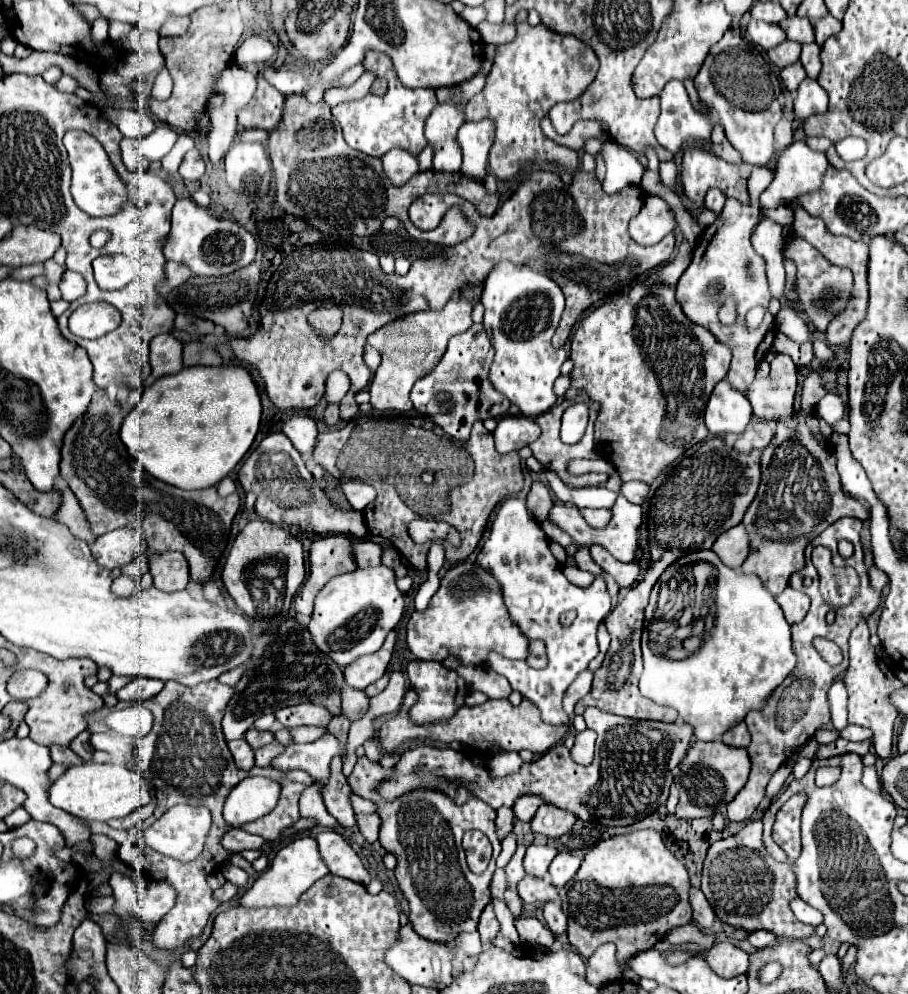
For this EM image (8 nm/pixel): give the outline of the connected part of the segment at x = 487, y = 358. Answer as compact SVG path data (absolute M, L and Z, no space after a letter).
M474 324L464 334L452 336L442 362L430 374L418 380L410 392L410 400L416 412L428 416L454 442L464 444L470 438L470 430L476 420L500 418L510 408L510 402L500 392L496 392L488 380L492 360L494 360L494 346L486 336L482 324Z

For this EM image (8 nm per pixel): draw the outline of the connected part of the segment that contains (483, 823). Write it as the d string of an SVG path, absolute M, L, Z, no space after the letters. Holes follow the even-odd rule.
M358 758L348 782L354 794L372 800L378 806L378 814L382 818L380 844L398 858L396 880L408 900L408 918L414 924L414 930L428 940L454 944L460 932L476 930L478 918L490 902L490 880L496 868L494 862L500 854L500 840L494 830L496 810L478 798L470 798L466 804L458 806L446 794L438 794L434 790L414 790L386 802L378 796L376 788L380 786L380 780L390 774L392 768L382 768L368 758ZM468 828L478 828L490 838L494 846L492 872L486 870L482 874L468 874L468 870L464 870L464 850L460 844L462 834Z

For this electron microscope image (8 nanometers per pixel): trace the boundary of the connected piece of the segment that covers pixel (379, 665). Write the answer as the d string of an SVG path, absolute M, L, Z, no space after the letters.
M392 630L386 636L386 642L382 644L382 648L378 652L368 654L368 656L360 656L354 664L350 664L344 670L346 684L356 688L356 690L364 690L368 684L380 680L384 676L384 672L386 672L386 666L388 666L390 658L392 658L394 642L396 642L396 632Z

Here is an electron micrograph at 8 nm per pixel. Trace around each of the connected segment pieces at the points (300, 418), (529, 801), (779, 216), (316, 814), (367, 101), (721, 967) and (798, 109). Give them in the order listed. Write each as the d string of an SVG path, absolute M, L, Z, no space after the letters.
M306 414L292 416L290 420L284 422L282 432L292 440L294 448L300 454L310 454L314 450L318 428L316 428L316 422L310 416L306 416Z
M522 796L516 800L516 804L512 806L516 820L520 822L530 822L530 818L536 814L538 806L542 804L540 796Z
M782 206L782 208L776 208L776 212L768 212L768 216L764 218L770 218L772 222L778 222L780 226L788 226L792 224L792 210L788 206Z
M316 782L308 790L302 792L302 798L300 798L300 816L302 818L314 818L314 820L318 820L318 824L334 828L338 822L328 814L326 806L322 802L322 786L324 786L322 782Z
M368 50L364 56L364 66L380 66L380 74L386 78L388 76L388 92L384 96L374 96L366 94L362 100L352 100L352 102L342 102L332 108L334 118L340 122L344 130L344 140L354 148L360 150L368 156L384 156L392 148L402 148L408 150L410 154L418 154L428 142L424 138L424 122L434 110L436 94L432 88L406 88L402 82L398 82L396 72L392 70L390 58L380 52Z
M720 942L704 950L704 960L722 978L740 976L748 969L748 954L730 942Z
M806 78L796 94L794 112L800 120L806 120L812 114L824 114L828 110L828 94L816 80Z

